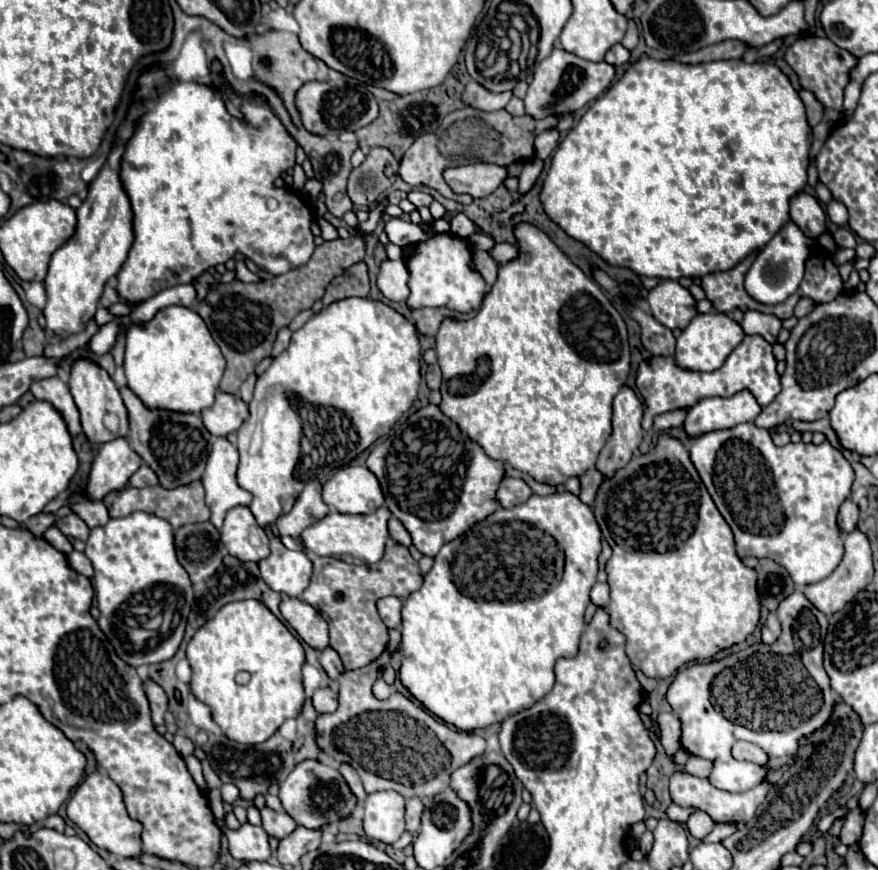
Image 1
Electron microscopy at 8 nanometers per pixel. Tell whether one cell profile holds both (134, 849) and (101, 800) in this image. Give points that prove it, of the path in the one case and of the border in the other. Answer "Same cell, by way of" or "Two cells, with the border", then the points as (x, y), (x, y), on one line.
Same cell, by way of (103, 830)

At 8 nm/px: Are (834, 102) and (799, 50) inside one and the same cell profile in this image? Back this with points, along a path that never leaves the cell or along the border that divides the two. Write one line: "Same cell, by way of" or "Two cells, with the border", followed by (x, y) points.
Same cell, by way of (829, 102), (819, 80)

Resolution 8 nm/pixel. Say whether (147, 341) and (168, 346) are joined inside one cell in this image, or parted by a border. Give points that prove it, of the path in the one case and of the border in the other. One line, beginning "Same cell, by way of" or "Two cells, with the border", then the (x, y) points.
Same cell, by way of (158, 344)

